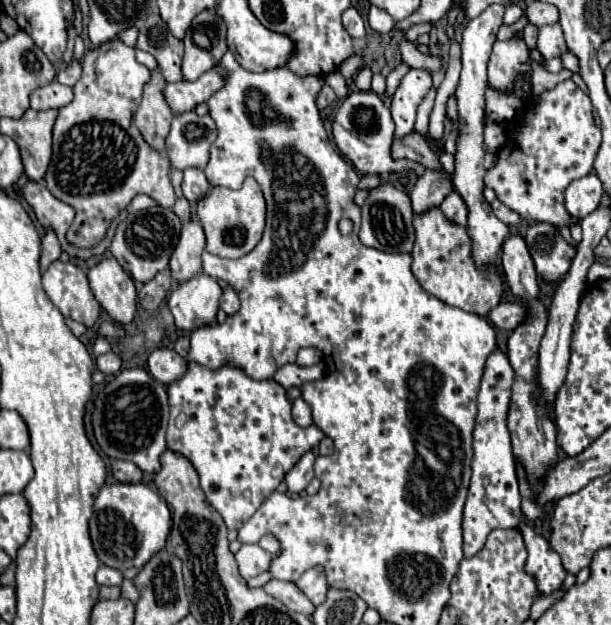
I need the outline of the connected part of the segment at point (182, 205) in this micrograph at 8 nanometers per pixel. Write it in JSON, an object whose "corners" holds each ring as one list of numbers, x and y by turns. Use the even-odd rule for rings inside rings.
{"corners":[[185,198,177,199,173,211,182,222,189,221,191,218,190,204]]}

